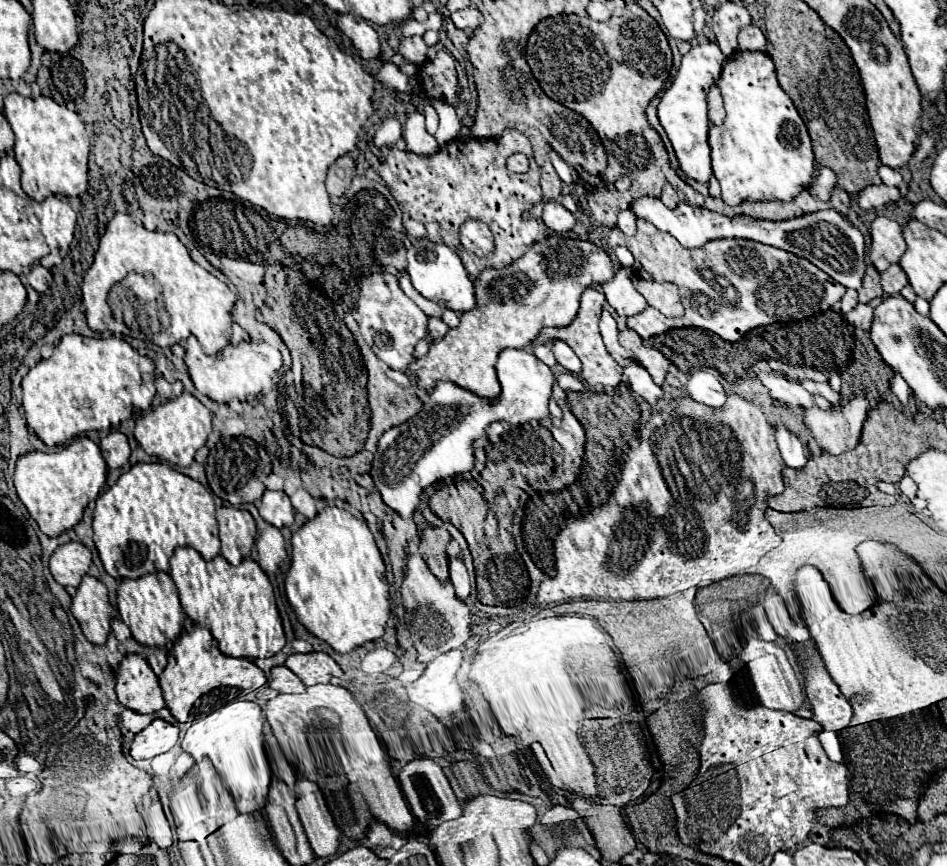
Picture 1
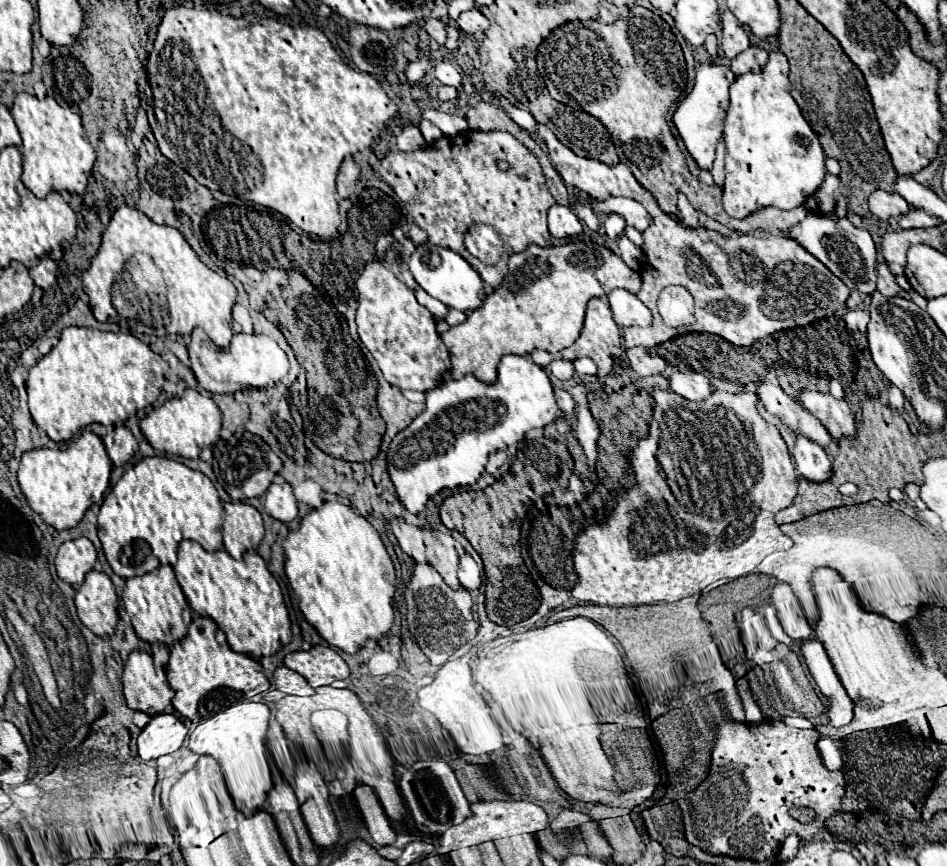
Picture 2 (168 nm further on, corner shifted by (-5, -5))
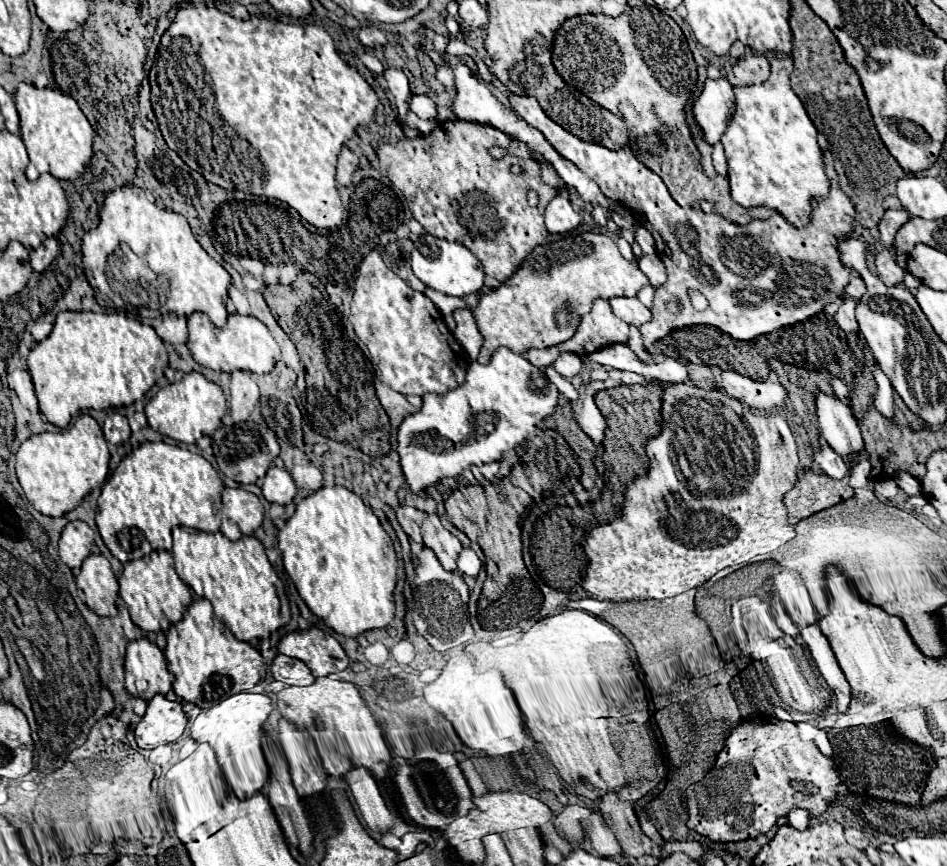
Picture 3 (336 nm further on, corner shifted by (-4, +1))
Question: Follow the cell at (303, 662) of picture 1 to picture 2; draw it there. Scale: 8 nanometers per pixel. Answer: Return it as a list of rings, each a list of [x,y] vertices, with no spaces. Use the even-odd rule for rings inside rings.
[[[313,646],[307,652],[293,652],[285,656],[285,666],[299,672],[313,688],[327,686],[333,680],[349,676],[345,660],[329,646]]]

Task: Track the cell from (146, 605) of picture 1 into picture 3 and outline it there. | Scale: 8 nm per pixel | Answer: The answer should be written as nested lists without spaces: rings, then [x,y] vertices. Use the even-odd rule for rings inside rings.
[[[154,552],[144,558],[130,560],[124,566],[118,584],[120,584],[120,598],[128,604],[132,622],[146,632],[166,632],[174,622],[184,618],[186,606],[194,598],[192,590],[176,574],[170,552],[166,554]]]

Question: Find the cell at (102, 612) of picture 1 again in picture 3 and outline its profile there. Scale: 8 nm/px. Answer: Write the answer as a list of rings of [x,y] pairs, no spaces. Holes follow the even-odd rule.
[[[90,554],[76,576],[78,594],[98,616],[116,616],[118,580],[102,554]]]

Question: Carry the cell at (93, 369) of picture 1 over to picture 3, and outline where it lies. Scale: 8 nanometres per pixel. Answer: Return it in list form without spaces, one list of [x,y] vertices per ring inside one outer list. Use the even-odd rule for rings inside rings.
[[[60,312],[56,316],[54,328],[48,338],[38,342],[28,354],[28,372],[32,376],[40,412],[46,416],[48,422],[56,424],[58,428],[66,428],[70,418],[82,410],[108,410],[108,408],[122,408],[130,406],[136,400],[142,400],[144,394],[156,384],[158,375],[158,356],[166,356],[164,342],[156,334],[152,326],[140,324],[134,318],[110,312]]]

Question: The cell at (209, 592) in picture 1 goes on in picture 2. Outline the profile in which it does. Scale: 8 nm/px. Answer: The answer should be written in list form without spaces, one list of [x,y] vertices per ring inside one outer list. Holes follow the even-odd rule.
[[[183,540],[173,570],[189,606],[199,616],[217,622],[231,650],[251,658],[263,658],[279,652],[281,646],[291,640],[291,622],[281,588],[259,554],[247,552],[243,560],[233,560],[225,550],[207,552],[197,542]]]

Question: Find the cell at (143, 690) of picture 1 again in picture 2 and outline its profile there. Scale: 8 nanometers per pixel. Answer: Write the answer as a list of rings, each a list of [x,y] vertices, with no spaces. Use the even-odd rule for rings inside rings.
[[[135,650],[125,662],[123,694],[131,710],[157,716],[171,704],[175,692],[167,684],[165,674],[157,674],[153,658],[147,652]]]

